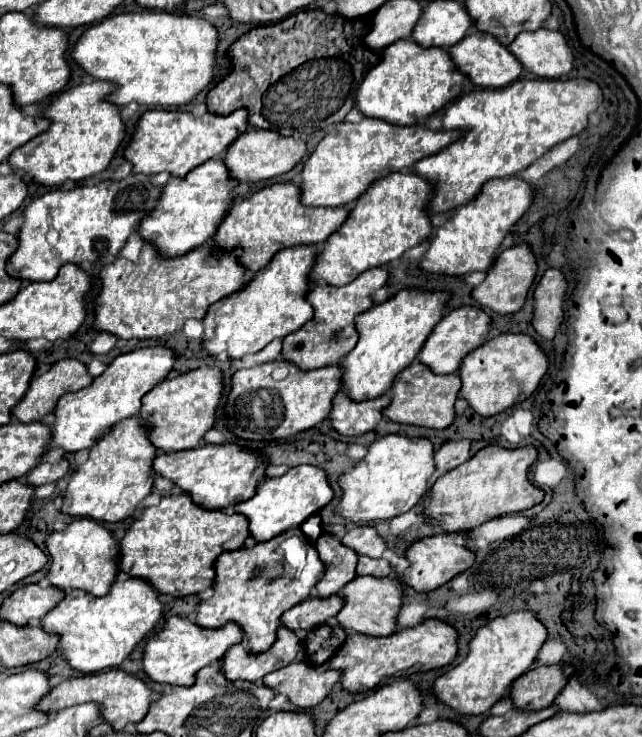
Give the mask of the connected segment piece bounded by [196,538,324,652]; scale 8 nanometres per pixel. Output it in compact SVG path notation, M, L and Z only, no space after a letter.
M276 538L268 542L258 542L252 548L240 548L228 554L220 554L216 562L216 594L200 604L196 622L206 628L214 628L234 620L242 626L248 648L252 652L268 650L276 642L276 630L282 624L280 616L298 602L308 600L312 596L312 588L324 574L322 560L318 562L318 558L312 556L308 558L308 564L304 566L300 576L294 576L288 568L282 568L282 572L278 572L274 568L274 546Z

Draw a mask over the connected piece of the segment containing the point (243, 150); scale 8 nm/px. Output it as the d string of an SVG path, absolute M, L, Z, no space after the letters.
M246 130L246 134L238 136L238 140L226 150L222 158L226 166L232 170L232 176L236 176L236 180L258 182L292 170L306 154L308 154L308 146L304 140L296 140L292 136L286 138L272 130Z

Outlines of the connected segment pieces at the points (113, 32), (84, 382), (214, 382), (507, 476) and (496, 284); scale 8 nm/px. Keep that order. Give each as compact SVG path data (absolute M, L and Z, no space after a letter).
M144 10L104 18L80 36L70 56L90 76L120 86L118 92L110 94L110 102L118 106L130 102L146 106L184 106L220 72L218 44L218 28L204 18Z
M60 360L46 374L32 378L28 394L14 406L12 416L20 422L42 420L44 416L54 412L54 406L64 394L78 392L86 388L92 380L94 378L90 376L86 364L82 364L80 360Z
M200 366L192 372L174 376L174 378L166 378L160 384L154 386L152 392L148 392L142 398L142 410L140 410L140 418L146 422L146 426L150 426L150 438L152 444L158 446L162 452L176 452L176 450L186 450L186 448L198 448L204 440L204 434L214 428L216 424L216 410L220 406L220 400L224 396L224 374L220 368L210 368L210 366Z
M484 446L468 462L442 474L436 480L434 488L430 490L430 500L424 512L430 518L444 520L446 532L460 532L460 530L474 530L492 518L532 508L540 504L544 498L544 490L528 480L528 470L536 460L538 450L534 446L524 448Z
M526 242L516 244L516 246L512 246L508 250L502 250L498 254L498 258L496 258L492 270L488 272L486 280L472 290L472 298L480 306L490 308L496 314L514 314L524 306L524 302L528 298L528 292L532 288L532 282L536 278L536 272L538 272L538 264L536 264L536 258L532 256L530 244L526 244Z

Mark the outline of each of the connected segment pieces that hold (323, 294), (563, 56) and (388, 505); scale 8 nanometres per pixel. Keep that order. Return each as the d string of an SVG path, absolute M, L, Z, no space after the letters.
M370 268L364 274L360 274L354 282L346 286L328 286L328 284L316 284L310 290L308 302L312 302L316 314L310 322L306 322L300 330L288 334L284 338L282 358L294 362L296 366L308 370L308 368L322 368L330 364L338 364L358 342L358 330L356 330L356 316L366 312L370 306L374 306L372 292L382 288L388 280L386 268Z
M540 28L524 32L508 46L524 68L542 78L564 76L574 68L574 52L562 32Z
M388 434L368 448L368 454L360 464L340 476L344 494L336 510L352 522L390 520L408 512L422 500L422 496L428 492L428 480L434 472L434 444L428 438Z

